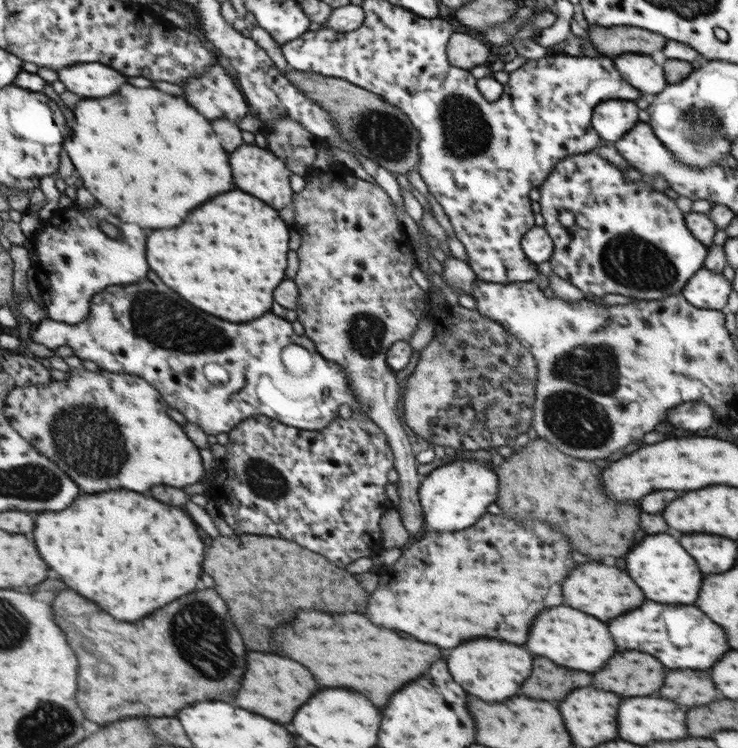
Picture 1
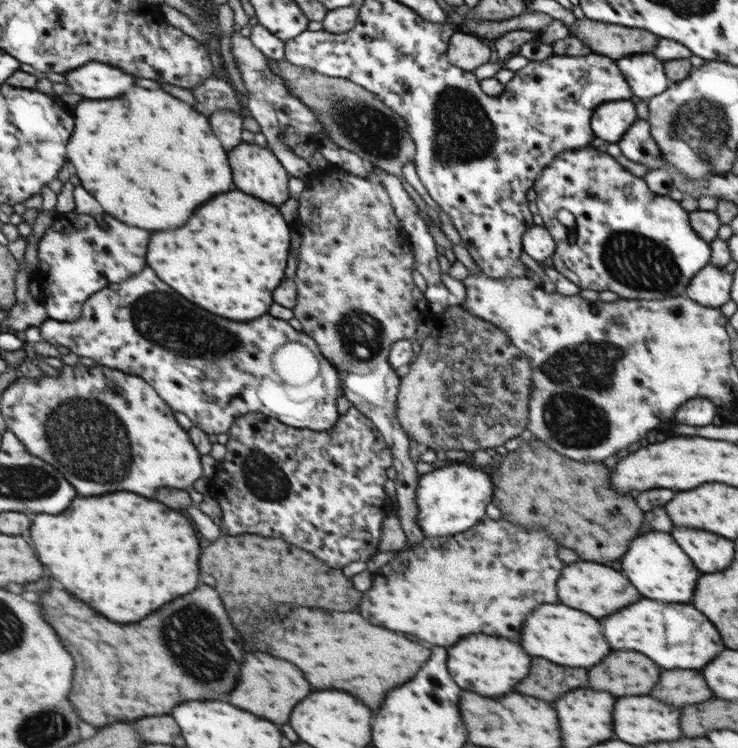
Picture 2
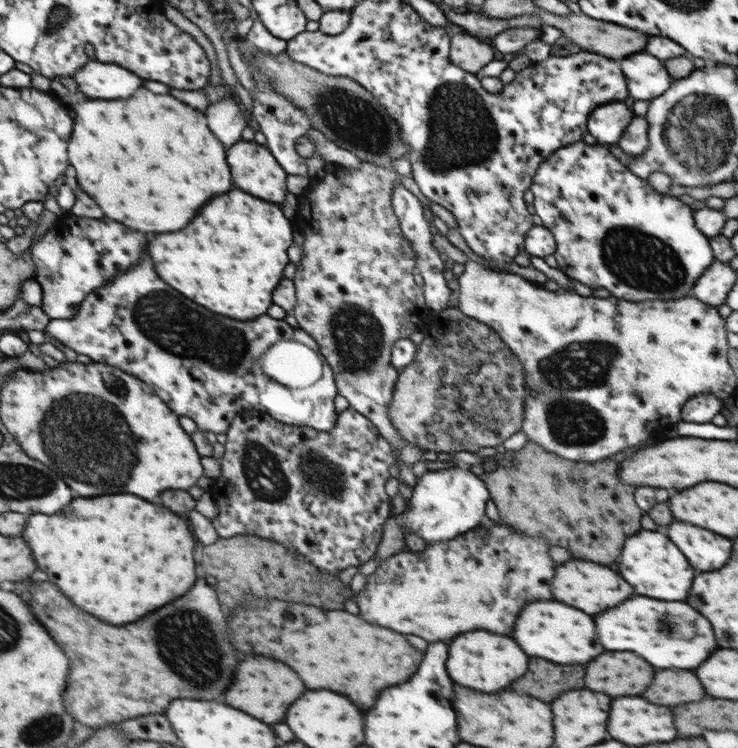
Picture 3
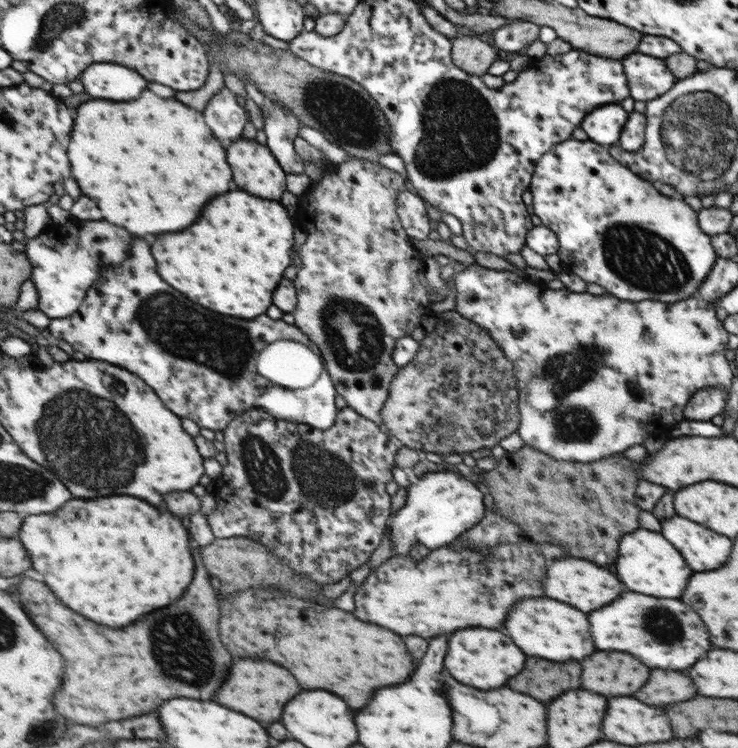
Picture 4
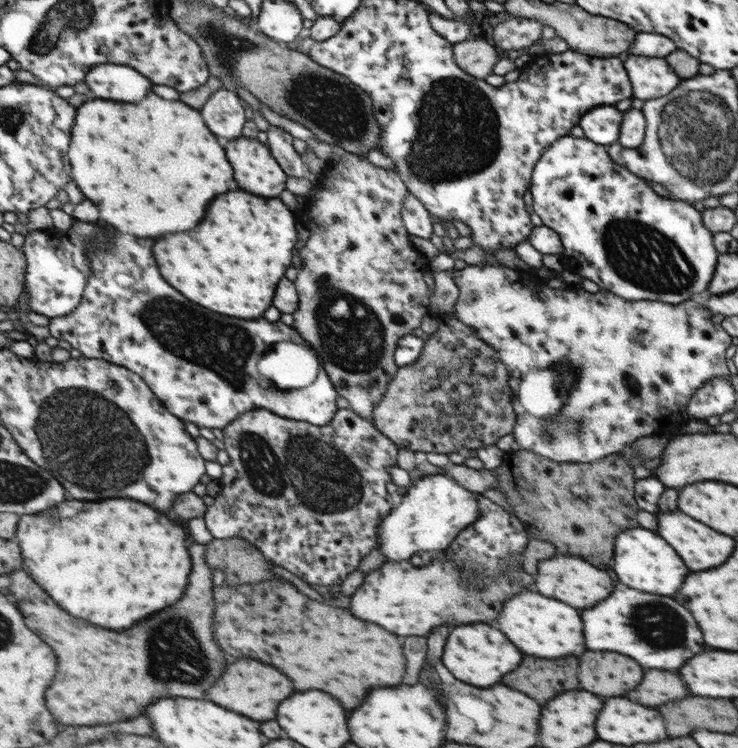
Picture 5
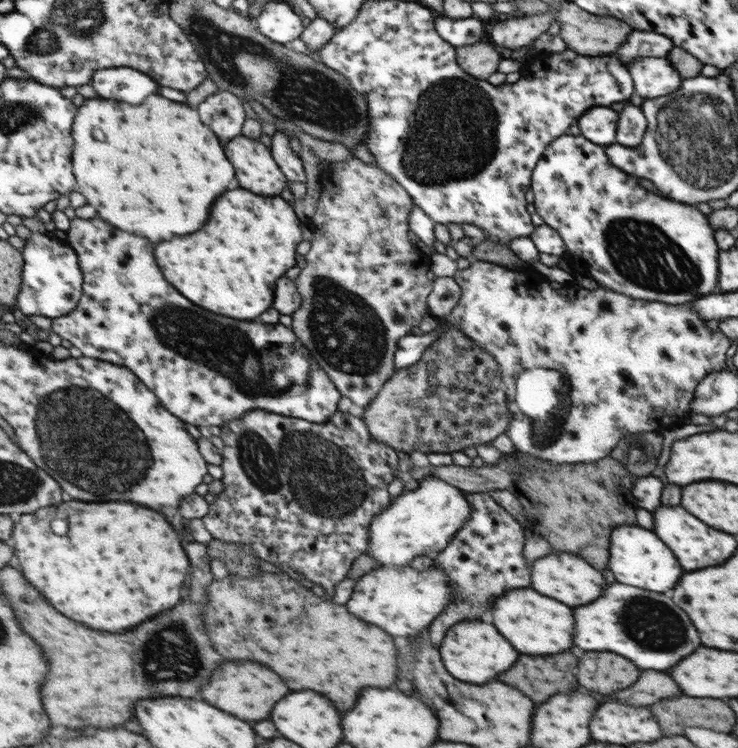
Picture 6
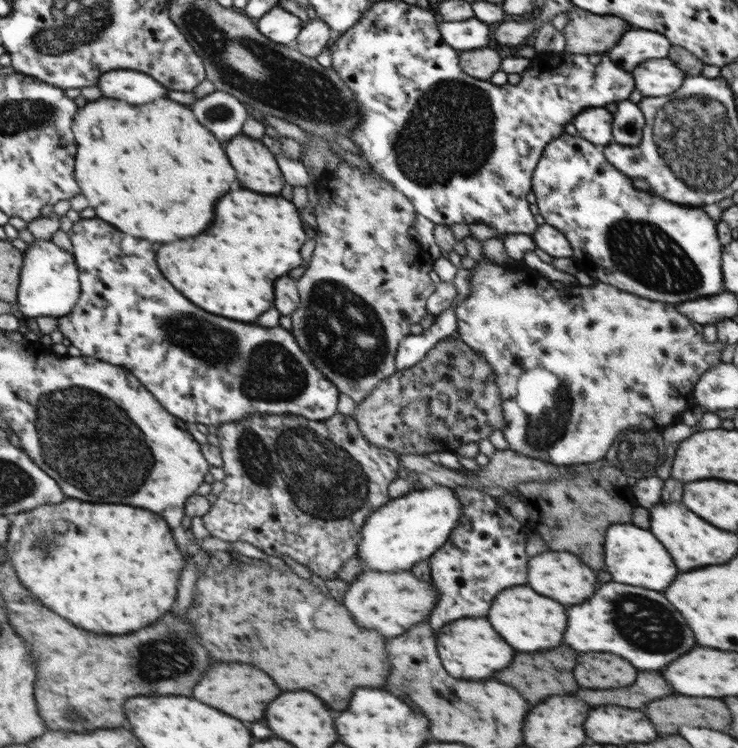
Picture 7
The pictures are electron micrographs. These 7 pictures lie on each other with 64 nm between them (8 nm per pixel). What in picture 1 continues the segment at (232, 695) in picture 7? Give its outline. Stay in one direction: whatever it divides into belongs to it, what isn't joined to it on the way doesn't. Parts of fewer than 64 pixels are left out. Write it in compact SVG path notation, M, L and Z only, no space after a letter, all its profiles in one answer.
M249 652L249 662L245 666L245 682L241 682L241 690L237 690L235 704L245 706L245 710L253 710L253 714L261 714L263 718L273 718L273 722L289 722L295 708L301 706L313 692L317 690L313 676L297 662L263 654Z

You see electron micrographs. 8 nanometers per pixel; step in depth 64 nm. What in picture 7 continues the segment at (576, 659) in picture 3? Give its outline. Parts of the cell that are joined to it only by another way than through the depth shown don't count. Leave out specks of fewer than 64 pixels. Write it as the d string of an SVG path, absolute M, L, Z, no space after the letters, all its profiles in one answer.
M513 586L504 588L493 597L493 602L487 610L487 620L519 652L531 650L545 650L557 646L561 642L561 634L565 630L565 608L545 596L535 594L529 586Z

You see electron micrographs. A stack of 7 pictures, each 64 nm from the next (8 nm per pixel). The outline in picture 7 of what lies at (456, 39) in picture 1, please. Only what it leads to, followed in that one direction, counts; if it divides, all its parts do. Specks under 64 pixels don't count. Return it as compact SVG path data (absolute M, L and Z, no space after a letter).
M490 47L473 48L458 52L458 65L460 70L477 80L488 81L491 75L500 71L499 54Z

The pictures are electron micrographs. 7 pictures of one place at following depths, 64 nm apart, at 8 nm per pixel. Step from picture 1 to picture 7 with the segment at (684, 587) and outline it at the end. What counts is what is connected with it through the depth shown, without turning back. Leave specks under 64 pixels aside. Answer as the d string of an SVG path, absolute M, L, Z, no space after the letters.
M613 522L605 532L604 542L605 570L611 574L613 582L625 582L631 586L645 586L649 590L661 592L677 574L677 568L673 566L669 554L661 544L641 527L631 523Z

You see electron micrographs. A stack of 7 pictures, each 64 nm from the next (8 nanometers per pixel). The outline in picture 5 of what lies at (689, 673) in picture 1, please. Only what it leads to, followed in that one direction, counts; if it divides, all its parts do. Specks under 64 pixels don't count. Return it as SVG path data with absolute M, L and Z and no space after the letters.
M647 670L645 678L629 690L629 694L623 694L623 698L629 698L629 702L641 702L641 706L657 706L665 700L675 700L687 694L687 688L677 680L675 674L663 672L663 670Z

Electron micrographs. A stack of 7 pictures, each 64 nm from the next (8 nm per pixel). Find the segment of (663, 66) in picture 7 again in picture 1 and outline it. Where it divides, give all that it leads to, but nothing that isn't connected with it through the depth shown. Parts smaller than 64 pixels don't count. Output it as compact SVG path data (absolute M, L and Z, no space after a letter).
M623 54L617 58L617 66L621 66L621 74L625 74L625 82L629 82L641 96L657 94L667 87L661 66L657 66L649 56L641 54Z

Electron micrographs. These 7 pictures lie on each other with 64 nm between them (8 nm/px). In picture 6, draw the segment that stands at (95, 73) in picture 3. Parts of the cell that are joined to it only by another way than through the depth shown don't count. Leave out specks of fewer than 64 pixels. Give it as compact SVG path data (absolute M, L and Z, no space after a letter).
M133 68L101 70L93 86L103 98L115 98L133 104L143 104L149 96L159 94L159 84L147 74L137 72Z

